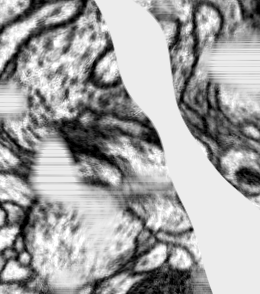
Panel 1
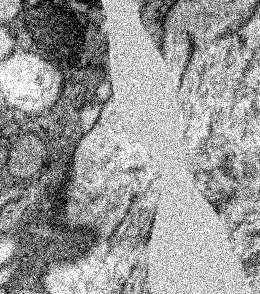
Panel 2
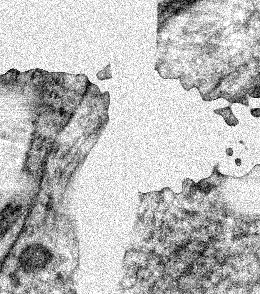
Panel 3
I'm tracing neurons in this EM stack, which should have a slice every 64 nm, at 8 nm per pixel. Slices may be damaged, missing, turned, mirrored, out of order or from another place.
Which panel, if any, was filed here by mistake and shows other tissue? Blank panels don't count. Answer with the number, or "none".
1

